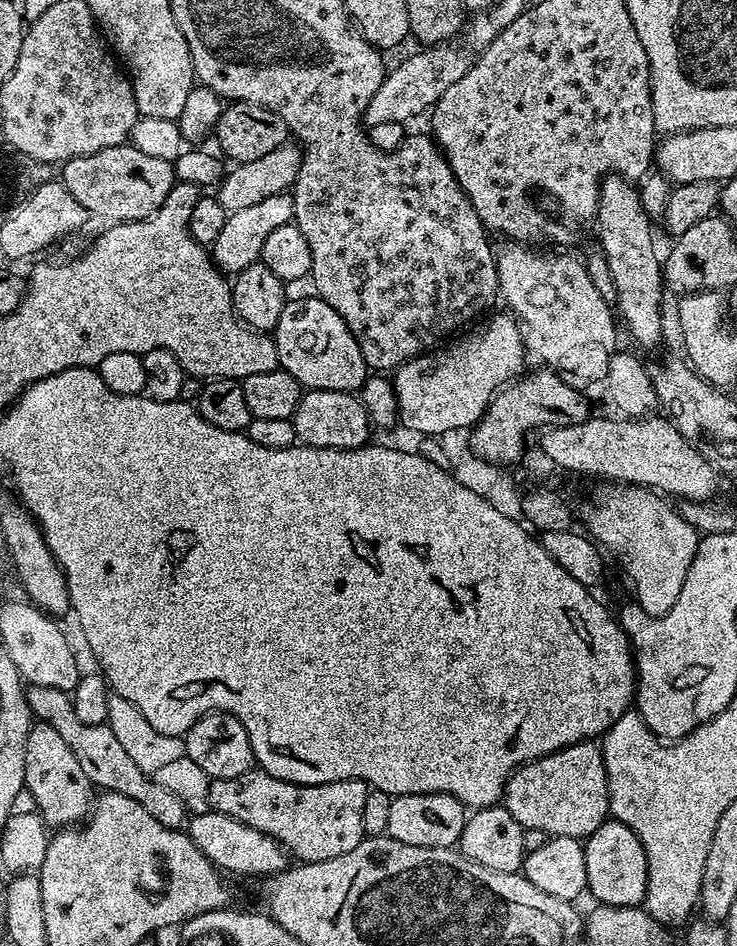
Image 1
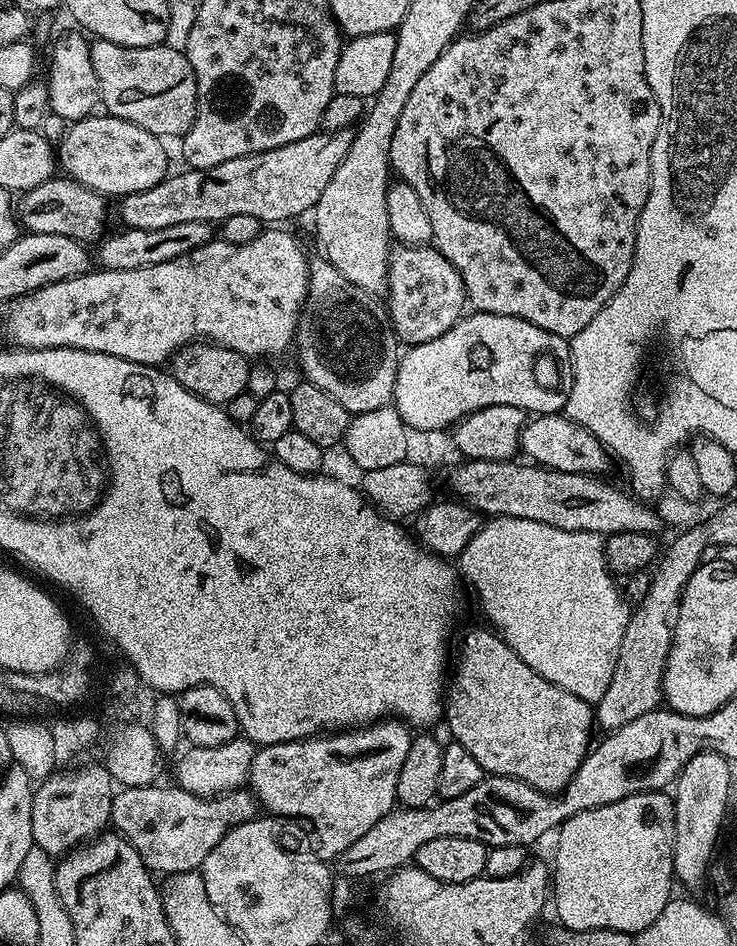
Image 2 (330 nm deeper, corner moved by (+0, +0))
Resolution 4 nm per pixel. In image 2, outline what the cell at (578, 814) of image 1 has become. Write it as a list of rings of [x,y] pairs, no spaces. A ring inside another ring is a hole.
[[[484,628],[470,629],[460,640],[460,653],[454,656],[456,669],[453,672],[451,669],[446,684],[443,715],[452,731],[451,739],[466,746],[485,773],[518,778],[543,792],[558,793],[571,782],[590,751],[594,729],[593,705],[570,694],[570,690],[562,690],[562,686],[554,686],[554,682],[546,682],[546,678],[530,670],[530,666],[526,666],[526,662],[522,662],[522,658],[518,658],[518,654],[514,654],[514,650],[510,650],[508,643],[501,640],[495,631]]]

